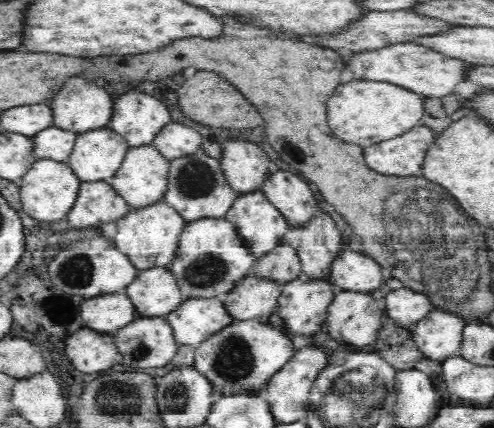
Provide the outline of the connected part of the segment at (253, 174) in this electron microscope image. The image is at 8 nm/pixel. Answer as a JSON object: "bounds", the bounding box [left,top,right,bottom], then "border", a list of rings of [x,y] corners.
{"bounds":[219,138,272,192],"border":[[[228,138],[227,141],[221,143],[221,149],[222,156],[219,158],[220,167],[228,183],[237,192],[252,191],[254,187],[261,187],[264,177],[268,175],[268,169],[272,161],[259,144],[248,140]]]}

